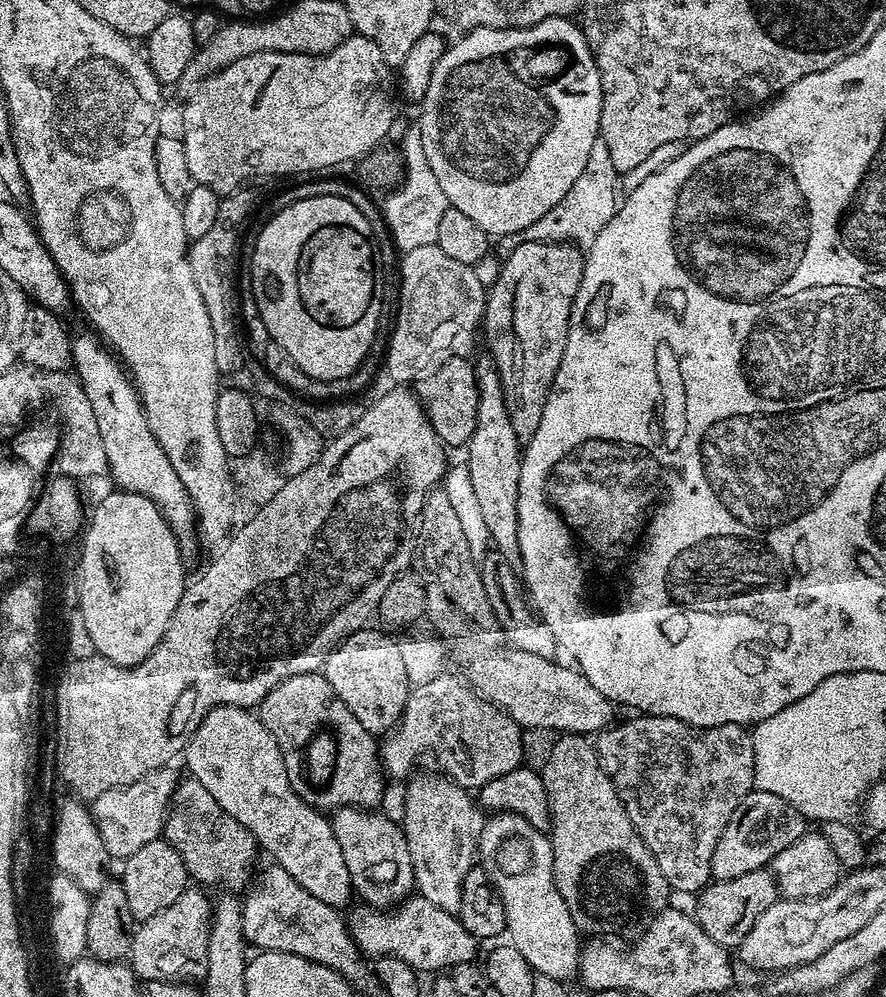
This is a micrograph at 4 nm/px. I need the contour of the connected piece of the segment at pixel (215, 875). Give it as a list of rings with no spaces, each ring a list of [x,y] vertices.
[[[193,778],[179,781],[168,807],[162,836],[174,850],[178,850],[193,881],[201,880],[196,881],[201,885],[224,884],[220,886],[236,894],[243,893],[251,885],[258,868],[255,836],[235,821],[201,782]]]

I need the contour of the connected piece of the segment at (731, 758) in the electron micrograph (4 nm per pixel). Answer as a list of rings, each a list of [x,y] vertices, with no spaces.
[[[636,714],[633,717],[633,720],[624,720],[621,724],[619,722],[613,723],[599,733],[594,740],[596,753],[600,756],[601,764],[612,777],[614,786],[618,790],[618,798],[624,804],[630,822],[634,822],[642,842],[646,842],[646,846],[650,850],[650,854],[654,854],[658,866],[662,866],[662,874],[666,874],[669,889],[676,891],[677,888],[680,892],[699,893],[707,888],[712,880],[714,846],[718,846],[718,838],[722,838],[722,830],[726,830],[726,822],[730,822],[734,810],[742,802],[744,795],[753,791],[754,788],[754,742],[752,741],[751,731],[743,724],[723,724],[713,728],[695,728],[693,724],[687,724],[678,718],[670,718],[669,716]]]

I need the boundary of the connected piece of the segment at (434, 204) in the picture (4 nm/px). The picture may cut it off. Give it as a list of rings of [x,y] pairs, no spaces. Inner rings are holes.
[[[412,126],[404,132],[404,178],[399,185],[387,193],[382,200],[384,221],[388,224],[388,235],[401,253],[418,250],[418,246],[430,246],[438,238],[438,226],[442,226],[442,214],[450,206],[446,194],[439,184],[430,162],[426,162],[426,150],[422,150],[422,134],[419,127]]]

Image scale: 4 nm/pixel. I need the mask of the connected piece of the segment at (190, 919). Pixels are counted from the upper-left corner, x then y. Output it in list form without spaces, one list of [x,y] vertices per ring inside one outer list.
[[[189,886],[166,910],[158,910],[150,918],[139,921],[132,933],[132,946],[130,949],[130,967],[141,981],[149,980],[176,980],[177,978],[188,978],[192,971],[203,969],[208,962],[208,939],[210,938],[210,926],[212,925],[211,899],[207,900],[201,889]]]

